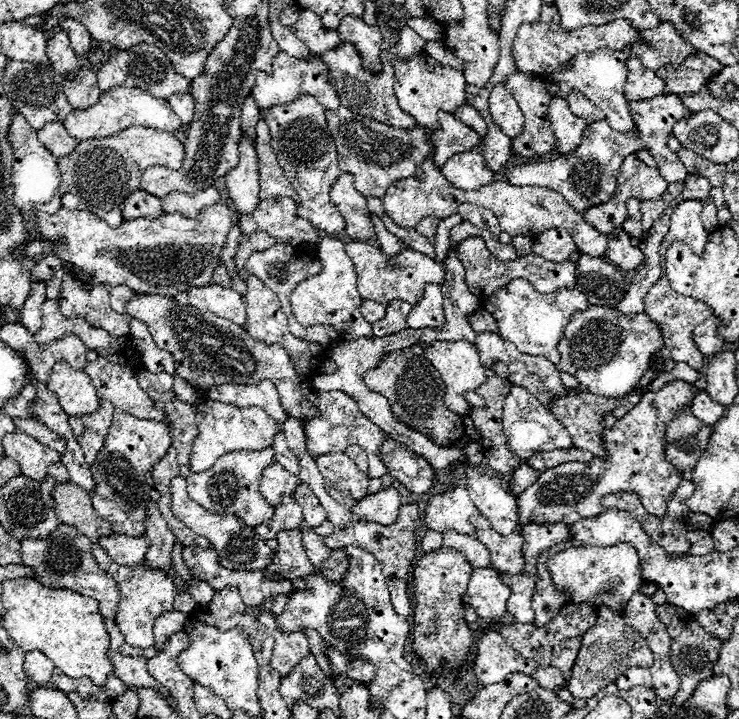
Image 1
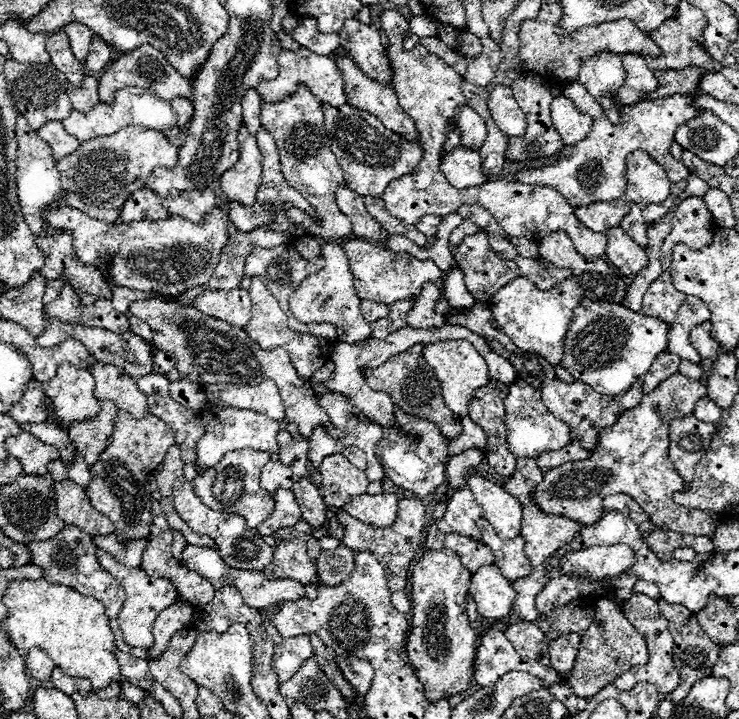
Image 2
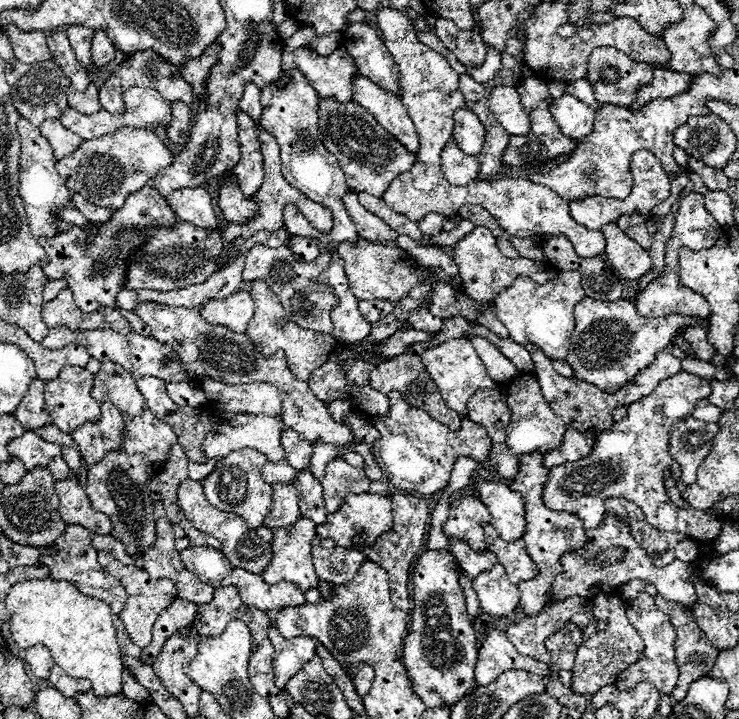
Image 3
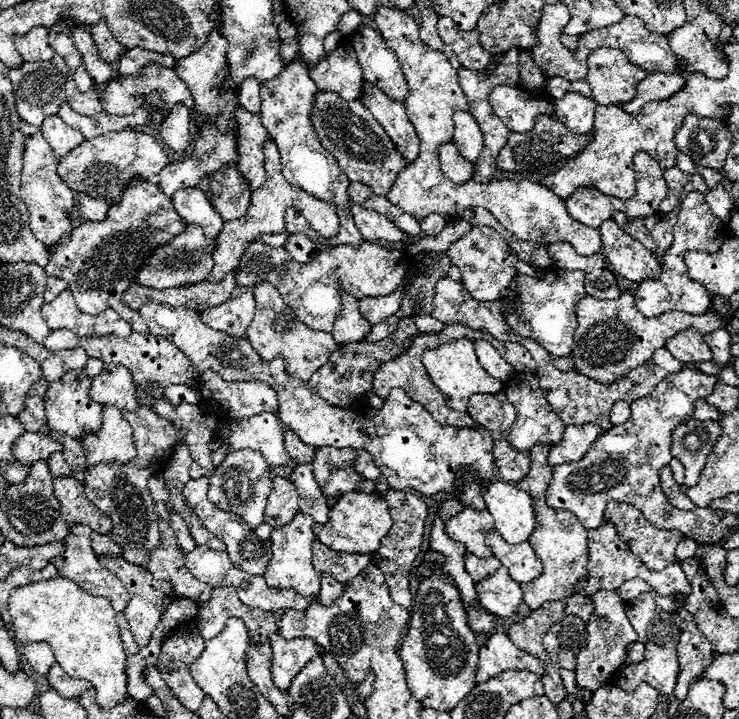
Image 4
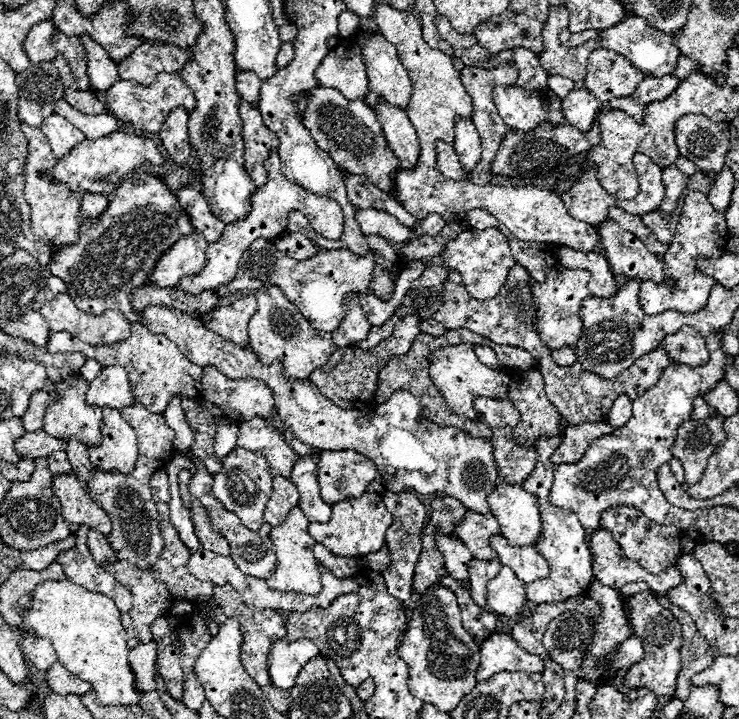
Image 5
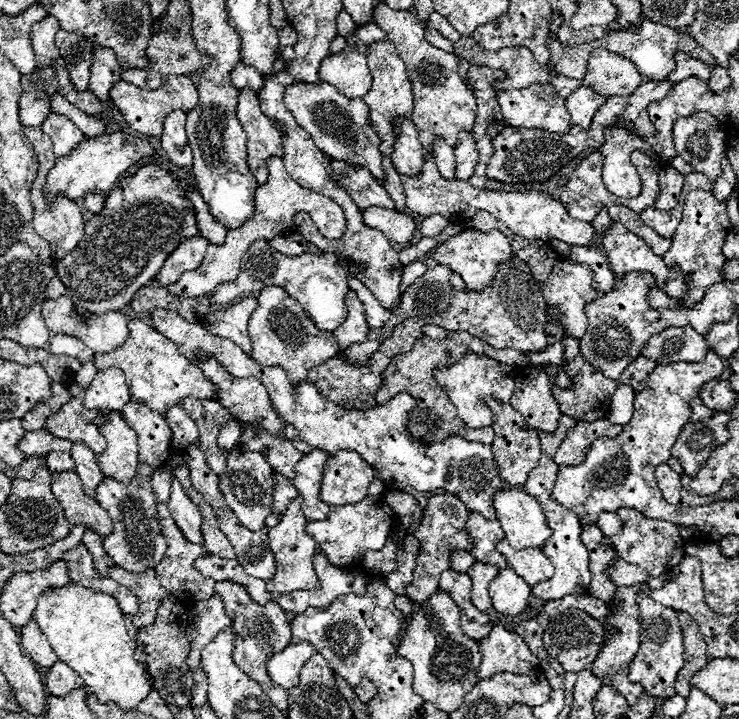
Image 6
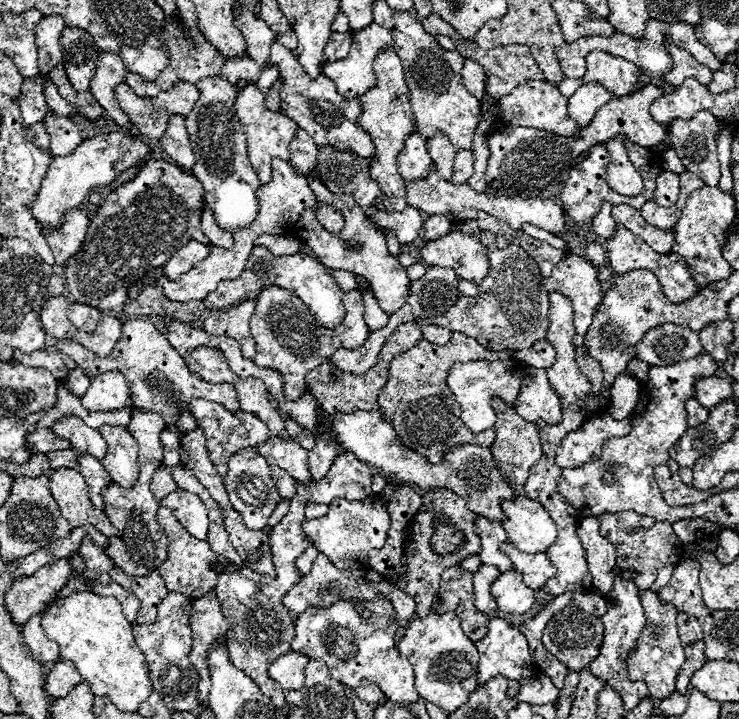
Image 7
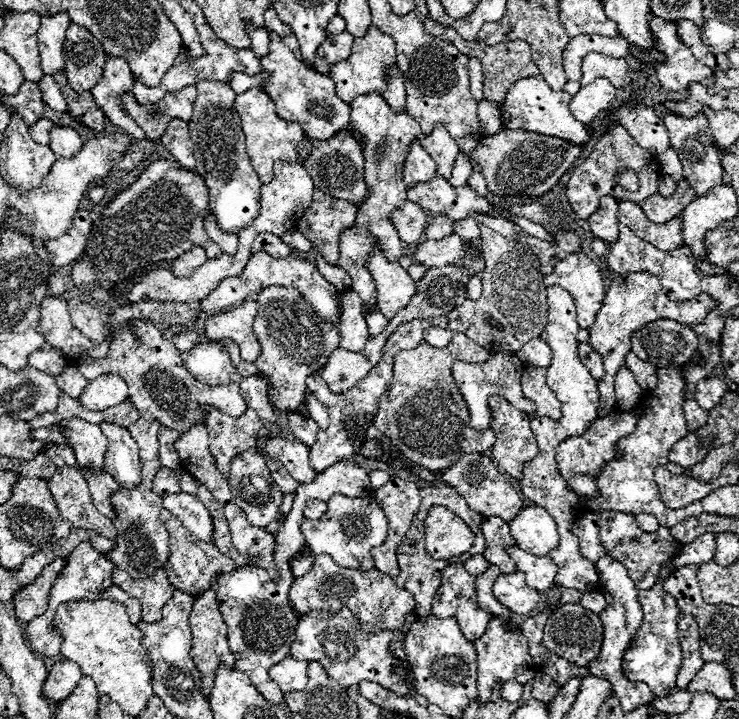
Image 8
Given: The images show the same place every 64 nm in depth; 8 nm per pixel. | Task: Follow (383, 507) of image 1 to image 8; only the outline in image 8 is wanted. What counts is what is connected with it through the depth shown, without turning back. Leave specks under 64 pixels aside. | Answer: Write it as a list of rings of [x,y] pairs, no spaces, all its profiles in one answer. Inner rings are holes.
[[[334,494],[328,500],[328,510],[320,520],[302,522],[302,534],[306,538],[302,552],[330,554],[336,564],[344,568],[374,568],[372,548],[380,546],[388,534],[388,518],[374,498],[348,498],[344,494]]]

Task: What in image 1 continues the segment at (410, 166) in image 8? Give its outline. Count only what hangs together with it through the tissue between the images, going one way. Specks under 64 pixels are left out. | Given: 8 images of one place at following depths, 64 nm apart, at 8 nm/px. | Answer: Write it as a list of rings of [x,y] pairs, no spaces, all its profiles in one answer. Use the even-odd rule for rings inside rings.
[[[404,26],[402,30],[402,40],[392,46],[390,50],[382,50],[382,64],[384,64],[384,72],[382,74],[370,74],[362,68],[360,64],[360,56],[356,52],[356,48],[352,44],[340,44],[336,50],[330,50],[328,54],[322,54],[324,62],[328,64],[330,68],[330,80],[336,84],[336,90],[338,90],[338,96],[342,100],[344,106],[348,106],[352,112],[356,114],[362,114],[362,116],[370,116],[386,126],[392,126],[392,128],[400,128],[400,130],[412,130],[416,126],[416,120],[406,114],[400,106],[398,106],[398,98],[394,94],[394,60],[398,56],[406,56],[406,58],[412,58],[414,54],[422,52],[424,50],[424,40],[414,32],[410,30],[408,26]]]

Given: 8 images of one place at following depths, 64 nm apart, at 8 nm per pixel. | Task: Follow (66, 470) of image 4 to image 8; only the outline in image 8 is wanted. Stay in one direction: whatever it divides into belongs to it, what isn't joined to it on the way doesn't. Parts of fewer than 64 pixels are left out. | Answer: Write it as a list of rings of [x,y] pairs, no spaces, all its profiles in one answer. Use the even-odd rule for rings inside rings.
[[[52,445],[44,450],[44,454],[48,458],[52,458],[52,462],[62,468],[62,466],[76,466],[76,456],[74,450],[69,445]]]

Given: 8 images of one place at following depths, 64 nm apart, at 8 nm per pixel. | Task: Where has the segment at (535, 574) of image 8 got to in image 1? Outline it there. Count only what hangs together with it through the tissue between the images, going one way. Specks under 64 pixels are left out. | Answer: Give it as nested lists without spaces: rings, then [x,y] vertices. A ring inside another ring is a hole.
[[[476,514],[470,518],[476,528],[476,538],[490,550],[490,566],[502,574],[522,574],[524,572],[524,556],[522,556],[522,534],[514,532],[510,536],[498,534],[490,522]]]

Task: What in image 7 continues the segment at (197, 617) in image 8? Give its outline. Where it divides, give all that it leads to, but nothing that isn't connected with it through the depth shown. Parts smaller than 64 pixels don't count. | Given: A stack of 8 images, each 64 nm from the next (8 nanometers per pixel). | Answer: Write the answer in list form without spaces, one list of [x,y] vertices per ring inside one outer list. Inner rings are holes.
[[[214,590],[192,602],[190,630],[192,630],[190,660],[200,674],[198,700],[206,702],[210,694],[210,670],[208,670],[206,652],[218,638],[226,638],[226,630],[228,630],[228,622],[220,610],[220,602]]]

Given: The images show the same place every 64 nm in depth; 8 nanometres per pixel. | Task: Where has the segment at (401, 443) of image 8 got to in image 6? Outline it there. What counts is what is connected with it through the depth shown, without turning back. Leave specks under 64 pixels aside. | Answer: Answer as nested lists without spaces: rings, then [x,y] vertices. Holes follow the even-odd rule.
[[[450,332],[446,336],[444,342],[436,342],[436,340],[430,340],[426,336],[418,338],[414,348],[410,352],[404,352],[404,354],[398,354],[392,358],[392,362],[388,364],[388,368],[384,370],[384,386],[378,390],[376,394],[376,402],[378,404],[386,404],[390,402],[396,394],[400,392],[406,392],[410,394],[416,402],[418,402],[418,408],[412,410],[412,414],[408,414],[408,424],[406,424],[406,430],[412,434],[412,438],[424,442],[424,444],[434,444],[434,442],[442,442],[444,438],[448,436],[464,436],[466,440],[474,440],[474,442],[482,442],[482,444],[492,444],[494,440],[494,430],[490,426],[486,428],[480,428],[480,430],[472,430],[468,428],[456,414],[456,406],[450,402],[446,390],[436,382],[434,378],[434,370],[436,368],[446,368],[448,364],[456,362],[458,358],[464,358],[466,352],[474,352],[474,354],[484,354],[488,358],[494,358],[496,362],[502,362],[502,364],[518,364],[518,366],[528,366],[528,360],[524,356],[522,350],[514,350],[514,348],[502,348],[502,350],[496,350],[492,346],[488,346],[486,342],[480,342],[478,338],[470,336],[468,332]]]

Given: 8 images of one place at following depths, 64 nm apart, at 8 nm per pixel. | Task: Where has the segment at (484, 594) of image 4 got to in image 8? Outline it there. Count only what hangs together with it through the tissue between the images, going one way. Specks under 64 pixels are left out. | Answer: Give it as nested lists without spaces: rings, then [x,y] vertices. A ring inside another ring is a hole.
[[[502,574],[492,588],[494,596],[516,614],[532,612],[540,602],[540,592],[532,590],[524,582],[524,574]]]

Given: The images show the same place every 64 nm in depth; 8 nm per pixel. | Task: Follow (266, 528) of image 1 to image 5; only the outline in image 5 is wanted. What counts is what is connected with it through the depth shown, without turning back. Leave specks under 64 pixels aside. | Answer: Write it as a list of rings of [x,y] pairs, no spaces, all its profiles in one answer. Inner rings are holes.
[[[274,476],[274,490],[270,494],[270,500],[266,504],[266,512],[264,512],[264,518],[266,518],[266,524],[270,526],[278,526],[286,520],[288,512],[298,506],[298,490],[296,486],[286,480],[284,476]]]

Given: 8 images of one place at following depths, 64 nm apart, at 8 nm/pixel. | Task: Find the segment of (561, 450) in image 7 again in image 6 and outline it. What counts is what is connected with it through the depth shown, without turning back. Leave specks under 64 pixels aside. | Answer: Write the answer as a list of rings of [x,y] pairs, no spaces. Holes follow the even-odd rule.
[[[608,418],[600,422],[578,422],[572,430],[568,430],[564,442],[554,454],[554,462],[558,466],[576,466],[584,462],[590,446],[604,436],[618,436],[622,434],[620,424],[612,424]]]

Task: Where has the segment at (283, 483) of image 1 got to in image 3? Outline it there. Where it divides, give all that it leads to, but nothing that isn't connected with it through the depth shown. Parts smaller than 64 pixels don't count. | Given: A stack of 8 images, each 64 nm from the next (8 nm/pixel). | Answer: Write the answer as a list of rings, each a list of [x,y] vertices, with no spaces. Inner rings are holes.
[[[266,462],[262,476],[268,484],[276,484],[276,482],[288,482],[292,484],[296,470],[288,464],[288,462]]]

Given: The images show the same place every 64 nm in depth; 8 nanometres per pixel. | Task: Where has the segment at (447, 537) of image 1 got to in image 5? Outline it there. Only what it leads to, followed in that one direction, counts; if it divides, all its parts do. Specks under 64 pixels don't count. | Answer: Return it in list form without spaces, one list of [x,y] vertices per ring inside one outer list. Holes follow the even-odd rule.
[[[472,558],[468,562],[468,576],[470,576],[470,592],[472,592],[472,600],[476,602],[476,606],[488,606],[486,602],[486,584],[498,574],[500,570],[500,562],[480,562],[476,558]]]

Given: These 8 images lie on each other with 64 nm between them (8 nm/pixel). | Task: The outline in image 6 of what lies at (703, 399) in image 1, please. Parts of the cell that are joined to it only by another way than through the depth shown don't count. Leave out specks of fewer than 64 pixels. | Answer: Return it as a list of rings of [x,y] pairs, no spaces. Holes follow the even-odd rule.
[[[694,398],[694,400],[690,402],[690,410],[692,410],[692,414],[690,414],[690,422],[692,422],[692,424],[694,424],[694,422],[704,422],[704,420],[712,418],[712,414],[714,414],[710,408],[706,408],[706,406],[702,404],[700,398]]]

